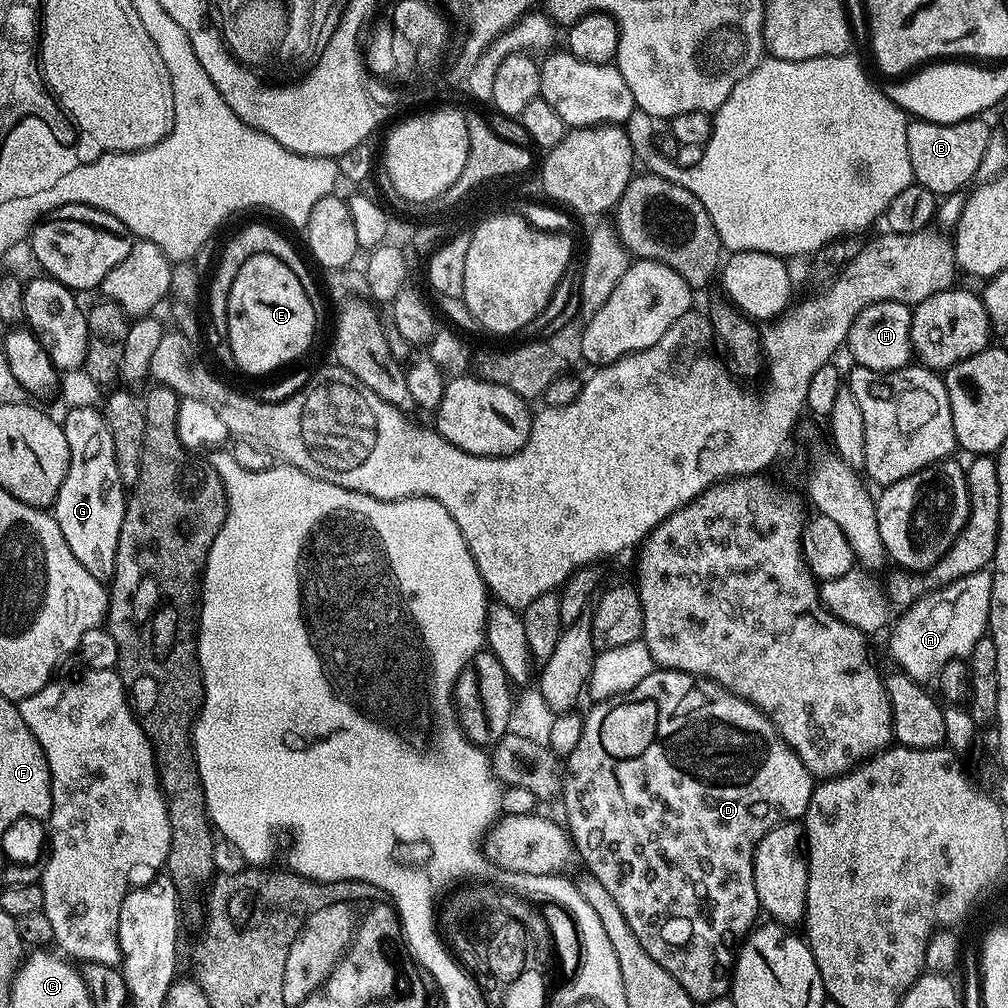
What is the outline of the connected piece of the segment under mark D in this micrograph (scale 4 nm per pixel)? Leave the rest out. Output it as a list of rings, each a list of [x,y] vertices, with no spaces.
[[[653,670],[649,676],[642,678],[638,686],[634,686],[634,690],[591,706],[593,708],[588,716],[583,717],[584,729],[578,746],[574,746],[572,753],[566,757],[566,771],[562,776],[564,816],[568,819],[566,831],[574,845],[575,855],[577,852],[584,859],[583,867],[592,872],[594,878],[606,886],[610,898],[618,902],[618,910],[622,910],[626,922],[630,922],[634,938],[642,942],[642,950],[646,950],[646,954],[650,954],[662,970],[674,974],[678,986],[682,986],[692,1000],[704,1006],[711,1000],[723,1000],[732,987],[732,965],[736,963],[736,953],[748,933],[757,927],[756,915],[762,912],[758,890],[754,890],[754,854],[758,842],[762,842],[770,829],[803,818],[810,806],[814,777],[806,770],[798,754],[794,754],[794,750],[776,733],[776,728],[764,713],[705,676]]]

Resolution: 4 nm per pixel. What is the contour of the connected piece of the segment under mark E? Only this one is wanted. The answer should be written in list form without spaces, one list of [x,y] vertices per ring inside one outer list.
[[[260,252],[251,256],[238,270],[238,278],[230,286],[228,302],[228,348],[232,351],[232,360],[244,372],[252,376],[260,376],[263,372],[272,372],[291,360],[296,360],[312,344],[316,336],[316,316],[318,310],[306,296],[306,290],[294,271],[286,263],[274,258],[270,254]]]

